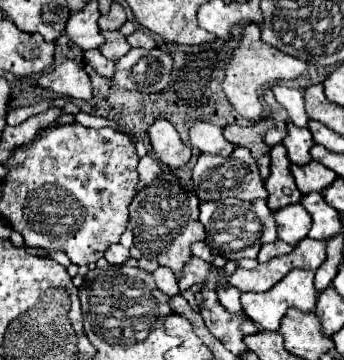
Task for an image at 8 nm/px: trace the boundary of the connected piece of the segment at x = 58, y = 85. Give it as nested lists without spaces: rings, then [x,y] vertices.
[[[65,60],[61,66],[57,66],[55,70],[43,74],[39,78],[39,86],[63,94],[63,96],[71,96],[77,100],[89,100],[91,98],[91,82],[87,72],[73,60]]]

